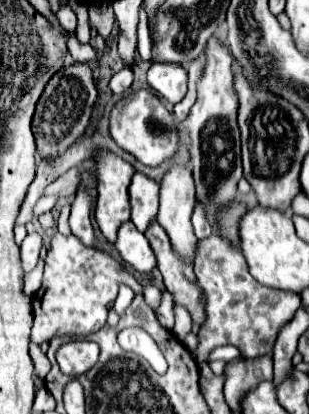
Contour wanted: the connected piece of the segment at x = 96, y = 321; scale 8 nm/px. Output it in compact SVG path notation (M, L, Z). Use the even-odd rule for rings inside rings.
M55 233L45 257L45 275L39 291L39 311L35 311L33 307L35 319L31 329L31 341L41 345L43 341L49 341L55 333L89 335L101 329L105 325L109 307L117 297L119 283L125 283L135 293L141 293L141 285L135 281L135 277L111 255L99 249L85 247L75 235L65 237L61 233Z

